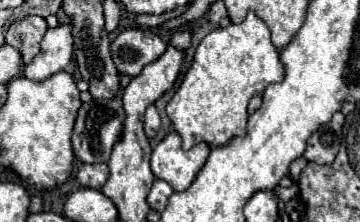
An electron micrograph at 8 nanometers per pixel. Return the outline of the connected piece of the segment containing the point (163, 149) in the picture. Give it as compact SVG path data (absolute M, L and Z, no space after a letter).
M171 132L153 148L151 170L155 178L171 184L175 192L183 192L185 188L189 188L189 184L193 184L207 156L209 156L207 144L201 142L185 152L181 148L181 136L177 132Z

